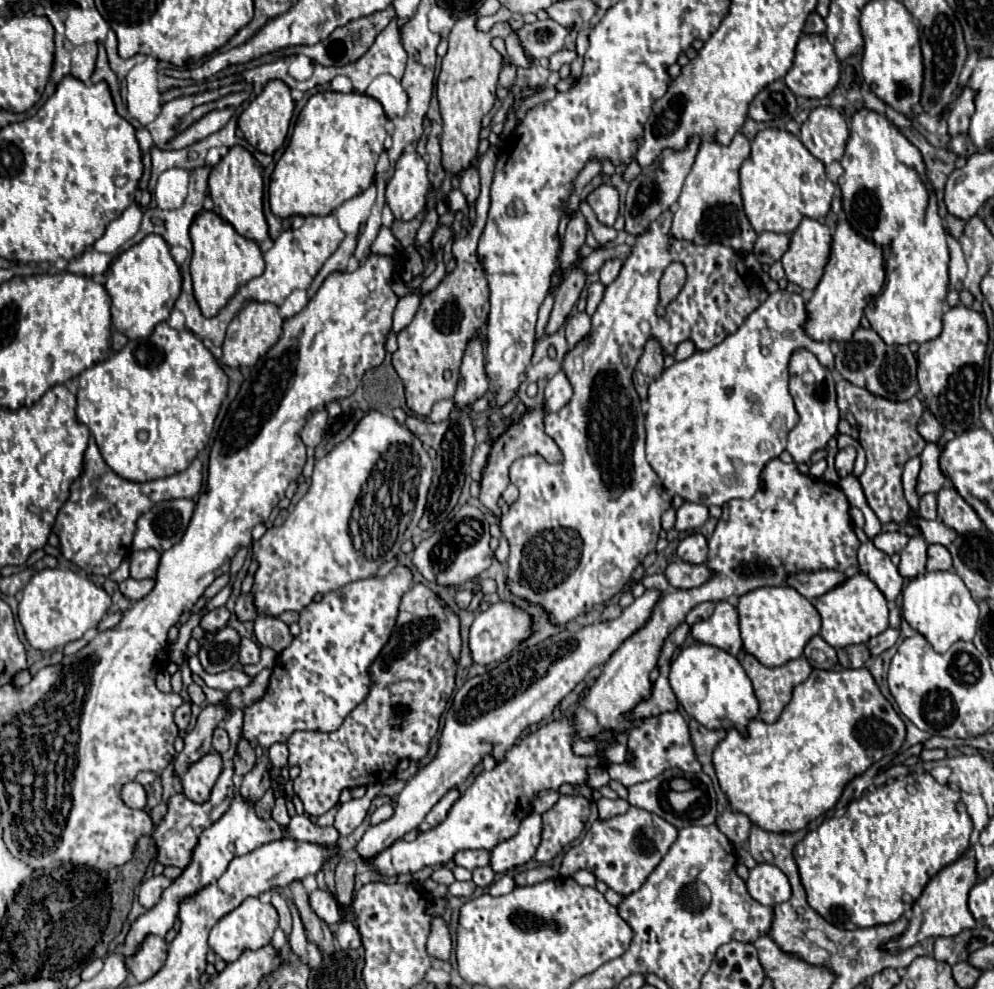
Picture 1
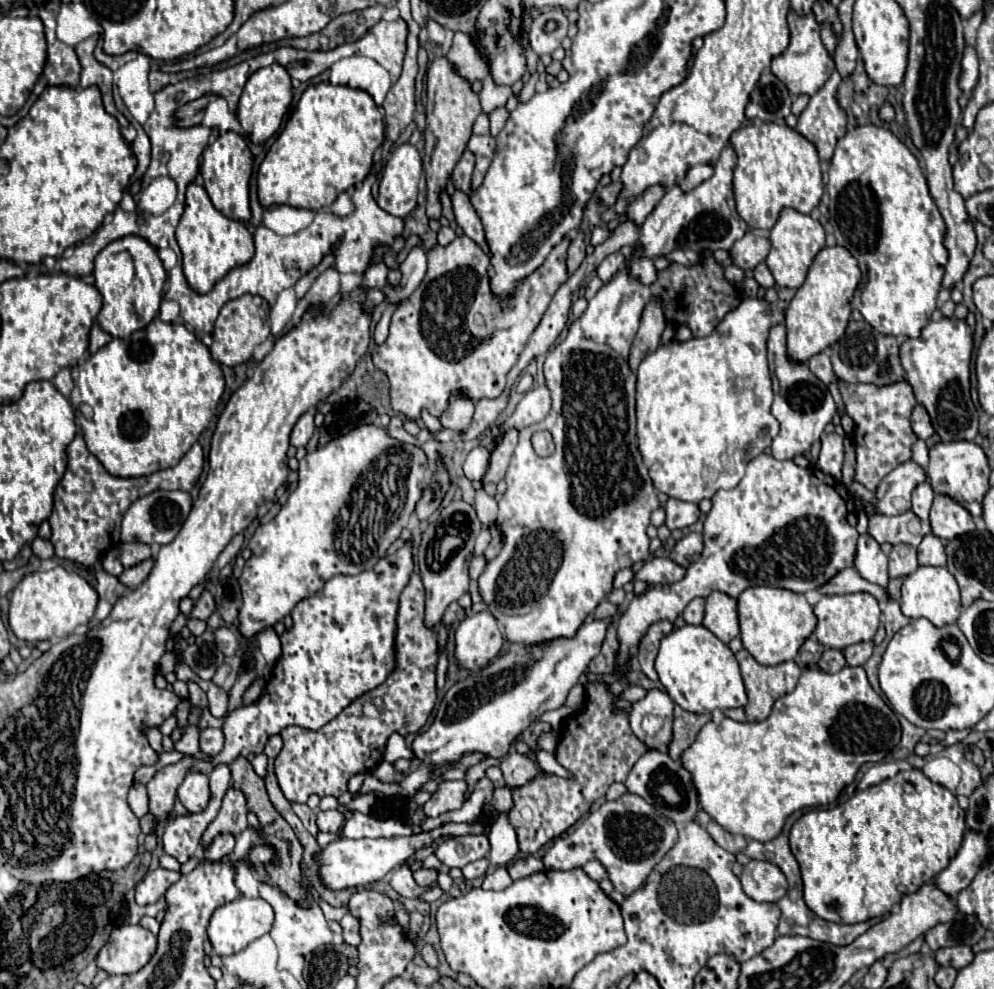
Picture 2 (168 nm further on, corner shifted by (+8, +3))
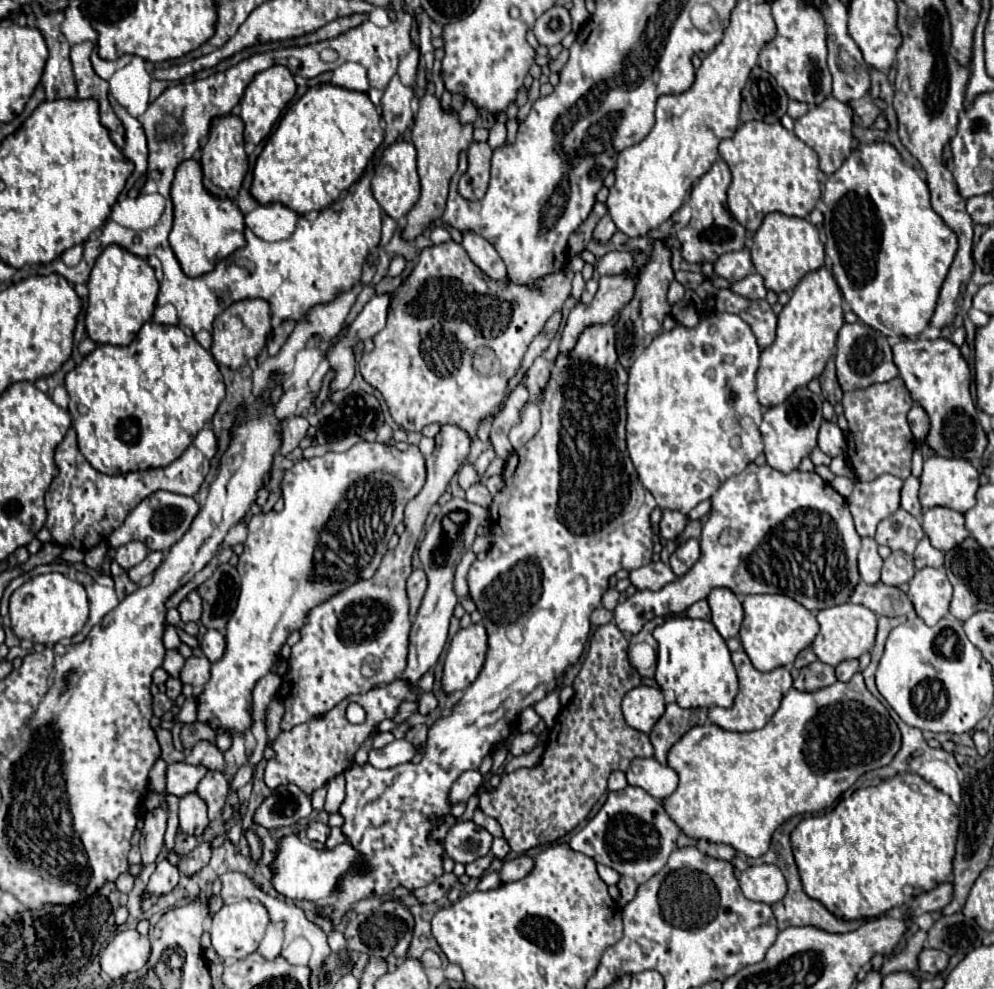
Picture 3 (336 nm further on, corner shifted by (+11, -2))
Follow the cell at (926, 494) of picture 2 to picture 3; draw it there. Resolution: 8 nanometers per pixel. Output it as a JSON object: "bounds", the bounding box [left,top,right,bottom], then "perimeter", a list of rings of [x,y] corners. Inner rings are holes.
{"bounds":[901,476,923,516],"perimeter":[[[909,476],[903,484],[901,490],[901,508],[907,510],[913,516],[921,516],[923,514],[923,506],[919,502],[919,480],[915,476]]]}

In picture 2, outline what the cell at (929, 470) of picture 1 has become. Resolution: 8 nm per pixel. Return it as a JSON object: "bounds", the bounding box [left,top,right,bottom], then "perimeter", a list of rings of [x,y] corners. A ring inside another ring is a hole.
{"bounds":[874,461,926,515],"perimeter":[[[906,461],[902,465],[898,465],[894,471],[890,471],[878,485],[878,489],[874,491],[874,515],[900,515],[904,511],[910,509],[910,493],[914,491],[914,487],[918,483],[926,481],[926,473],[920,465],[916,465],[914,461]]]}

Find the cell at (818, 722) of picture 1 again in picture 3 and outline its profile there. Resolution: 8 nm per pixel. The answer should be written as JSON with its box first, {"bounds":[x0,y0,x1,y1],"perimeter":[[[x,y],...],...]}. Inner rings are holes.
{"bounds":[663,672,901,858],"perimeter":[[[857,672],[849,682],[835,682],[831,686],[825,686],[825,688],[819,688],[815,692],[801,692],[797,688],[791,688],[783,700],[781,700],[781,706],[777,708],[777,712],[773,714],[773,718],[761,728],[761,730],[753,730],[753,732],[729,732],[729,730],[723,730],[711,722],[703,724],[703,726],[695,726],[691,728],[671,750],[669,750],[669,758],[667,758],[667,764],[679,774],[679,786],[677,790],[671,794],[671,798],[665,798],[663,800],[663,806],[667,810],[667,814],[675,820],[675,824],[685,832],[685,834],[691,834],[691,838],[705,838],[709,842],[721,842],[721,844],[729,844],[733,846],[735,850],[743,852],[745,856],[751,856],[751,858],[757,858],[757,856],[763,856],[767,850],[769,850],[769,842],[771,842],[771,836],[773,832],[791,816],[797,816],[797,814],[807,814],[807,812],[819,812],[819,810],[825,810],[829,806],[833,806],[839,796],[853,786],[853,782],[869,772],[869,770],[875,770],[875,768],[881,768],[885,764],[889,764],[893,760],[893,756],[897,754],[901,746],[901,734],[899,734],[899,728],[897,724],[893,722],[893,718],[889,716],[887,708],[865,688],[865,682],[863,682],[863,676],[861,672]]]}

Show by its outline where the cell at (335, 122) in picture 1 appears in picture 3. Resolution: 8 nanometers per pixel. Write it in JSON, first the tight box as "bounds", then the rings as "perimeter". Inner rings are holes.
{"bounds":[251,84,383,216],"perimeter":[[[331,84],[309,88],[281,118],[253,168],[251,194],[259,204],[281,202],[299,216],[341,198],[363,174],[383,142],[381,116],[363,92]]]}

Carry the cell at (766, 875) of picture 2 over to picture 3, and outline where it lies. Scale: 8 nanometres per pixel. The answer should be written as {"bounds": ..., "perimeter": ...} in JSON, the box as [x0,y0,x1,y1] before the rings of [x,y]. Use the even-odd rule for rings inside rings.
{"bounds":[739,864,787,904],"perimeter":[[[773,864],[749,866],[745,872],[741,872],[739,884],[745,898],[755,902],[765,902],[765,904],[779,902],[787,892],[785,878],[781,870]]]}

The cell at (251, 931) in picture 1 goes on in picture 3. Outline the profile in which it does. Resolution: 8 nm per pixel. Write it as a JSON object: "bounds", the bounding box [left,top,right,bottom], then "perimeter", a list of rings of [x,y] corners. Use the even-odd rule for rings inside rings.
{"bounds":[211,900,269,958],"perimeter":[[[239,900],[233,904],[225,904],[211,922],[211,944],[215,952],[221,958],[245,958],[253,954],[259,948],[259,942],[265,936],[269,924],[269,912],[261,902],[251,902],[251,900]]]}

